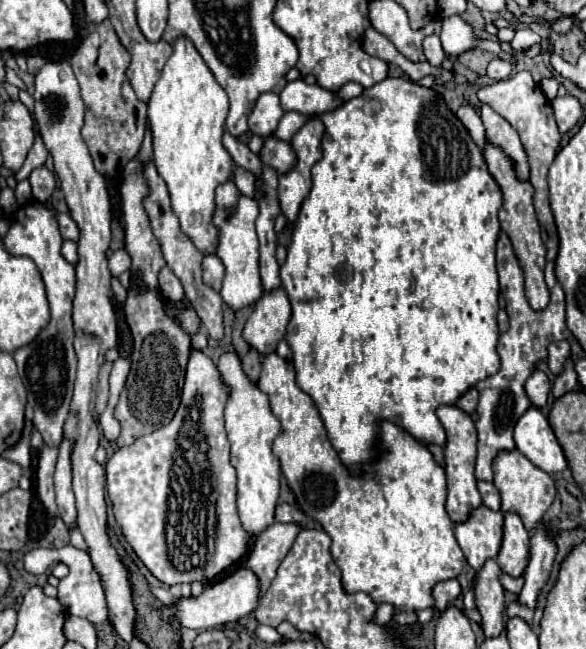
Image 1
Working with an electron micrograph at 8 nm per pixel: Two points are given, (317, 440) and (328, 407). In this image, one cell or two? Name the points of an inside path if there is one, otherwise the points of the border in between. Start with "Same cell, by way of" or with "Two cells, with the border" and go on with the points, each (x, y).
Two cells, with the border (294, 365), (296, 384), (312, 398), (317, 406), (331, 445), (338, 453), (342, 464), (350, 471), (352, 476), (359, 476)

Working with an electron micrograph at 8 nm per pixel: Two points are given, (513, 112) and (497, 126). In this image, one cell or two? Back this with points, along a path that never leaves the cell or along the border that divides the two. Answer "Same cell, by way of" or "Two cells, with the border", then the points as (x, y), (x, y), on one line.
Two cells, with the border (483, 105), (493, 108), (494, 112), (508, 120), (512, 128), (518, 132), (529, 164), (529, 181)

